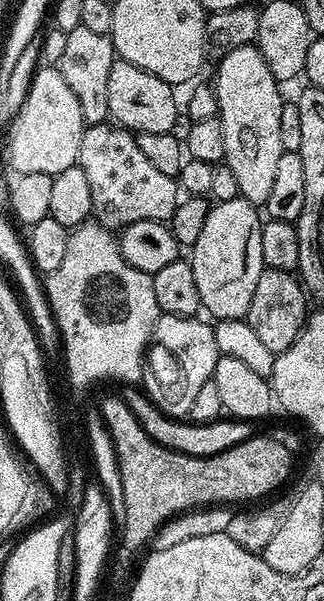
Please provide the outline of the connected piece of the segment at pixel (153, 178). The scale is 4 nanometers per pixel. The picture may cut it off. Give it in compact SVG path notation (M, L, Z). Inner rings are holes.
M113 122L95 123L83 130L76 165L84 169L84 177L88 179L88 186L92 191L93 218L104 227L121 229L136 221L168 221L173 217L180 202L180 188L175 176L165 175L160 173L160 169L155 169L148 162L148 157L144 157L140 145L136 145L134 135L125 127L117 126Z

